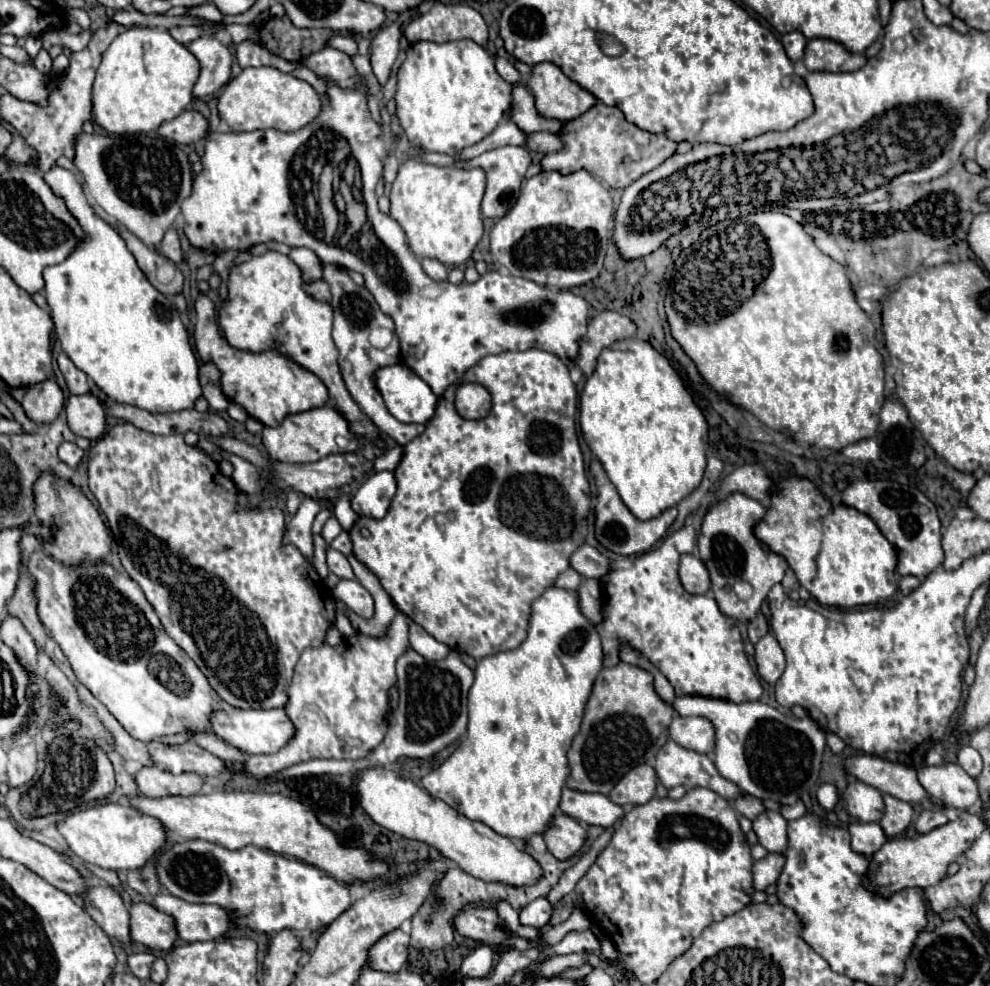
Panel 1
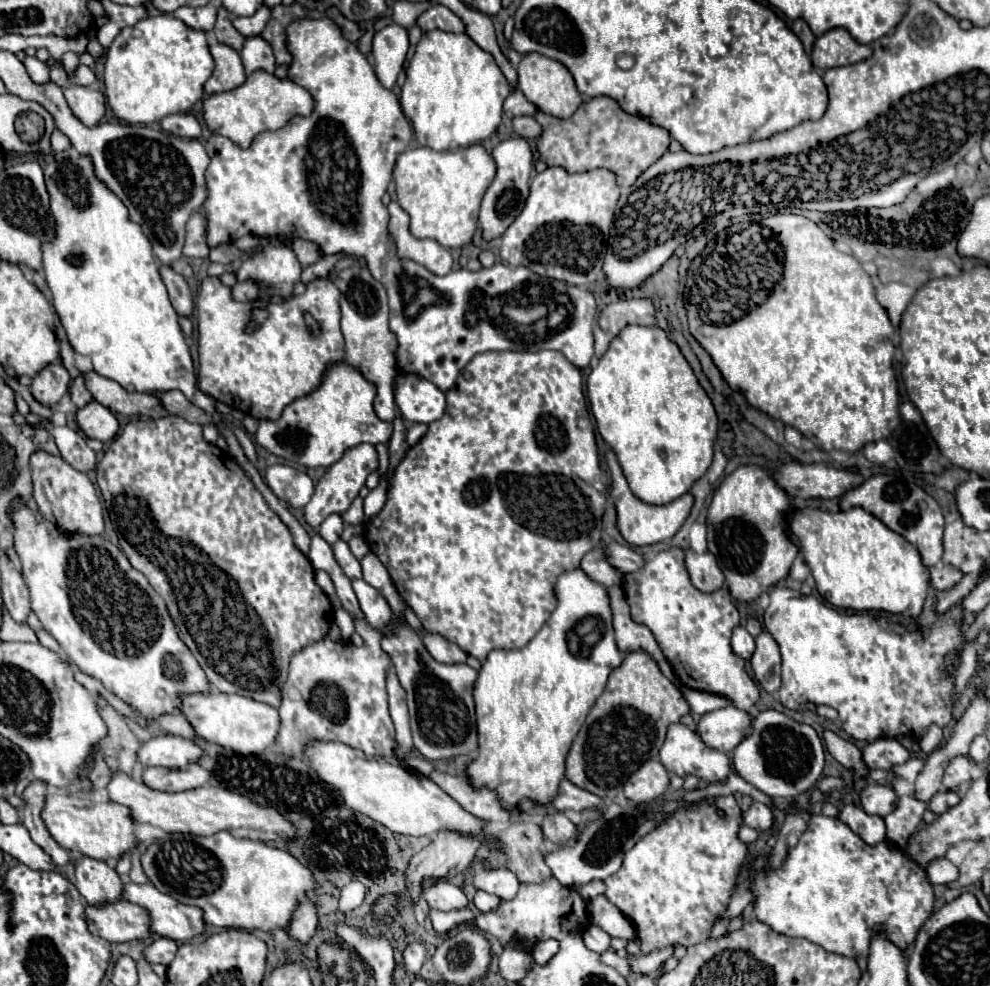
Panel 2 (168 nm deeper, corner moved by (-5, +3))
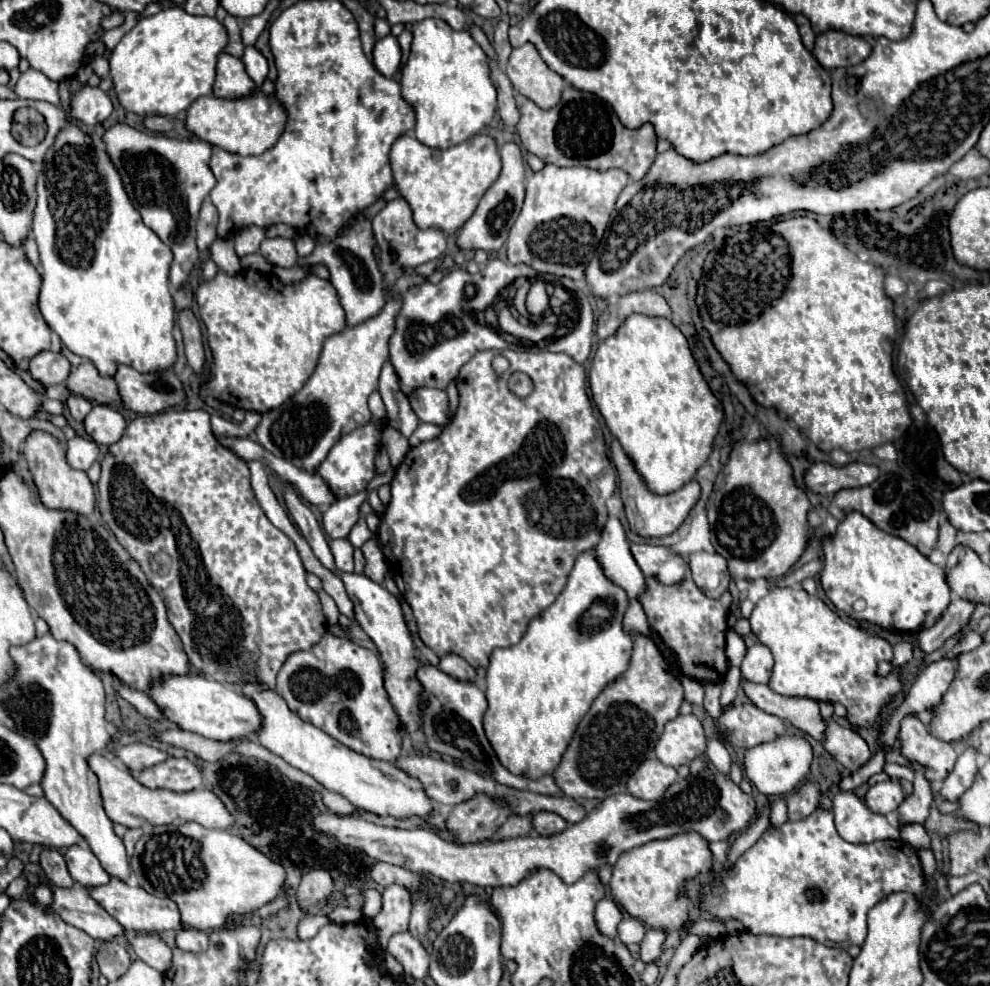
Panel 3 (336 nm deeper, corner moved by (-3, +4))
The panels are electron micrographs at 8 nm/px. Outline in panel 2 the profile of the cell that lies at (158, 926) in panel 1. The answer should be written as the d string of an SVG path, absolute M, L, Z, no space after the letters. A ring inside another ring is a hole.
M124 898L114 904L86 906L86 916L92 922L90 932L108 942L130 942L152 938L150 914Z

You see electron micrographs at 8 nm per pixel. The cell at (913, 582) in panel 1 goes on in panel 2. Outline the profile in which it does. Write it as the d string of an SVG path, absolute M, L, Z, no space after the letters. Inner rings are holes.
M932 566L932 568L928 568L928 574L930 574L930 586L936 590L950 590L962 578L962 572L952 566L944 566L944 568Z

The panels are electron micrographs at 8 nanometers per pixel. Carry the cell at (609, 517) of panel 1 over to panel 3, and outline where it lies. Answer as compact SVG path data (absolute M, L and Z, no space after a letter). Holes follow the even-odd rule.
M612 441L610 445L610 453L612 453L612 461L618 469L618 477L620 477L620 495L624 501L624 509L626 509L626 517L630 523L630 529L642 537L664 537L674 533L684 519L688 517L690 509L696 505L696 501L700 499L700 483L696 479L692 479L688 485L684 485L682 489L668 493L668 495L656 495L652 493L644 479L640 477L640 473L634 469L632 459L624 453L622 445L618 441Z

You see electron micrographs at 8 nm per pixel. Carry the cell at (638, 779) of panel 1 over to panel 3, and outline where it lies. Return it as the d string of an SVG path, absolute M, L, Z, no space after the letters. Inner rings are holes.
M646 759L628 779L628 793L638 799L660 799L676 779L674 767L662 765L658 759Z

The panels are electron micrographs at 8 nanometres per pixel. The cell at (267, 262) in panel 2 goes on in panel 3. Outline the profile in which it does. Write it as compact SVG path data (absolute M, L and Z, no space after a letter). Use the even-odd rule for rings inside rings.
M272 237L264 239L260 243L260 253L272 263L272 265L282 265L282 267L294 267L298 261L296 247L292 239L284 237Z

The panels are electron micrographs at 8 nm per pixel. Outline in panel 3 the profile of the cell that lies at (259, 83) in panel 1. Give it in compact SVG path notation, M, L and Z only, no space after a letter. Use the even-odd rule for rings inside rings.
M258 89L240 99L218 99L212 95L198 97L186 113L186 129L210 145L222 147L238 155L260 155L274 147L286 123L286 111L274 95L266 97Z

